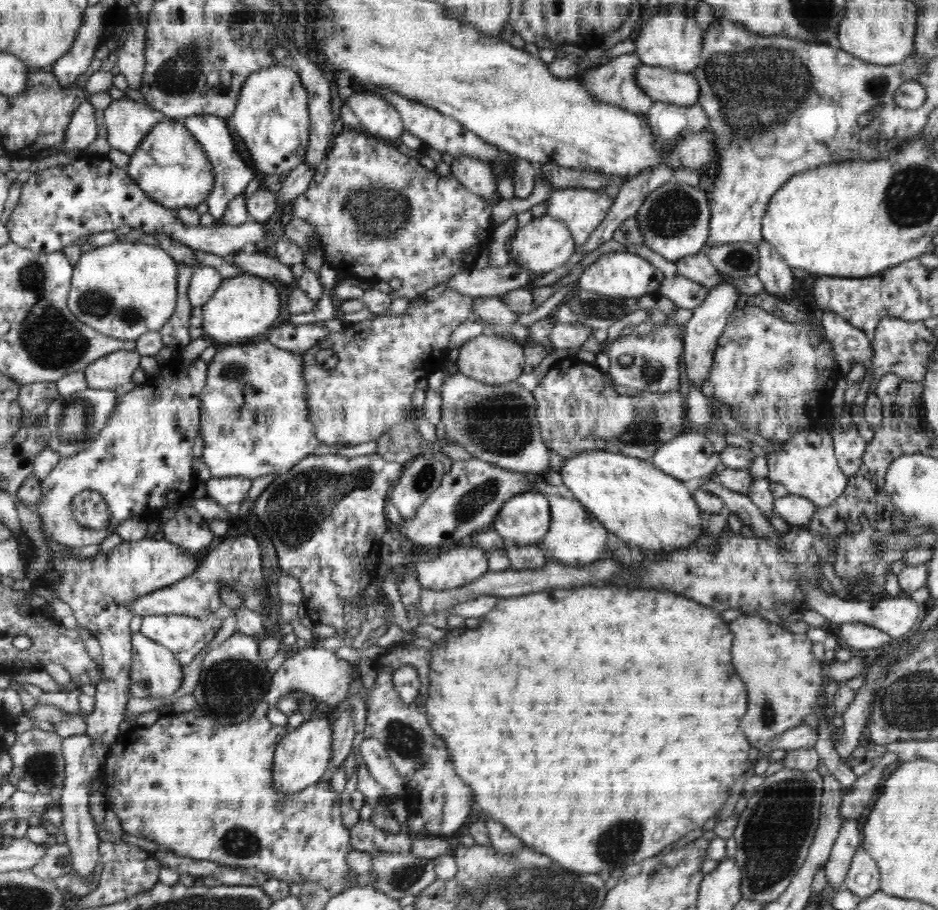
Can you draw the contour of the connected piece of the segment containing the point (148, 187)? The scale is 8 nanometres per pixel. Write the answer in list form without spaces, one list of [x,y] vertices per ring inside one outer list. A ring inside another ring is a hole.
[[[169,120],[153,126],[150,134],[131,154],[127,173],[146,196],[170,209],[197,207],[202,204],[213,188],[213,168],[202,145],[186,129],[182,120]]]

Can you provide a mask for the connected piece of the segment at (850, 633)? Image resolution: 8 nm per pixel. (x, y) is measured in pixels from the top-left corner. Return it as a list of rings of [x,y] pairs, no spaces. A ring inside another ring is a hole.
[[[851,622],[835,625],[834,633],[840,638],[844,638],[846,646],[856,650],[889,647],[891,643],[895,642],[888,633],[864,623]]]

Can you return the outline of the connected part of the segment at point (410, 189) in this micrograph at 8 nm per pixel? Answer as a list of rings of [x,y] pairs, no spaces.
[[[343,128],[336,133],[334,146],[327,153],[326,158],[320,163],[320,166],[314,172],[312,182],[308,188],[296,200],[289,205],[293,215],[312,223],[316,227],[317,238],[324,246],[324,259],[330,266],[337,271],[337,274],[348,276],[353,280],[366,281],[388,281],[391,278],[399,278],[402,281],[401,289],[394,291],[391,296],[395,298],[405,298],[408,300],[416,299],[426,290],[434,288],[436,284],[448,280],[456,273],[468,272],[476,265],[476,260],[480,252],[489,246],[489,238],[496,226],[492,221],[492,208],[501,201],[499,193],[494,198],[482,198],[478,194],[470,192],[462,183],[452,174],[441,176],[436,170],[428,170],[420,161],[414,157],[408,157],[397,149],[396,144],[389,143],[386,140],[377,139],[375,136],[361,131],[360,129]]]

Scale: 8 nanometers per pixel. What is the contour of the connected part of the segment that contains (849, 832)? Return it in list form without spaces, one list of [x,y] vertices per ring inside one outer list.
[[[858,820],[844,821],[836,838],[836,844],[830,852],[830,860],[826,862],[823,870],[828,881],[827,886],[834,891],[841,891],[844,888],[845,879],[854,856],[860,848],[861,840]]]

